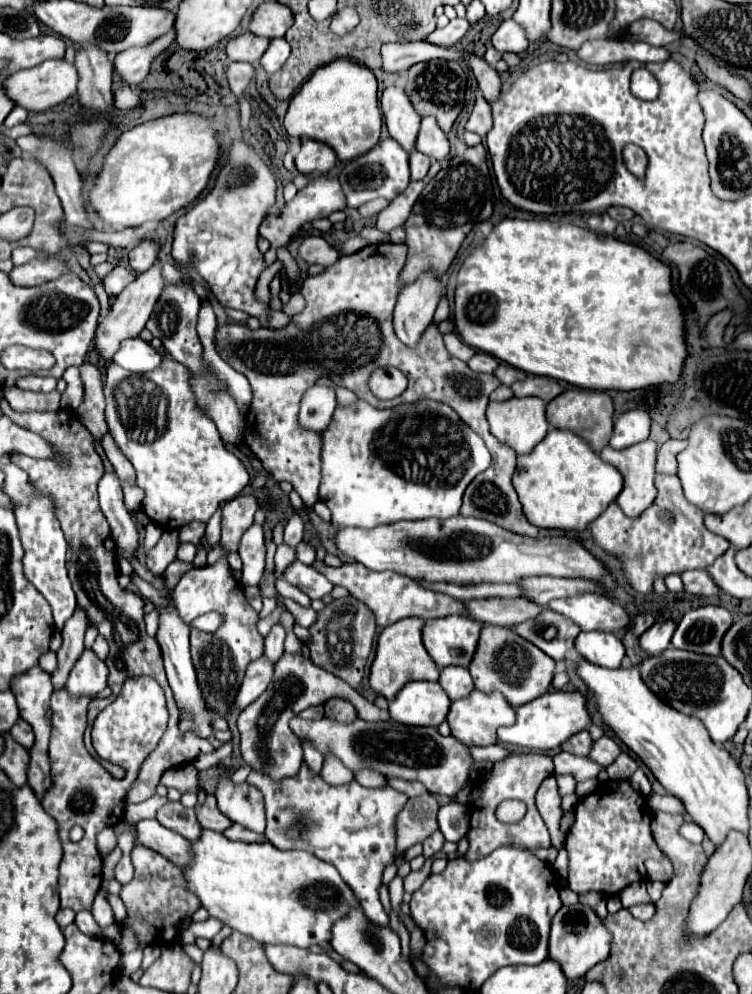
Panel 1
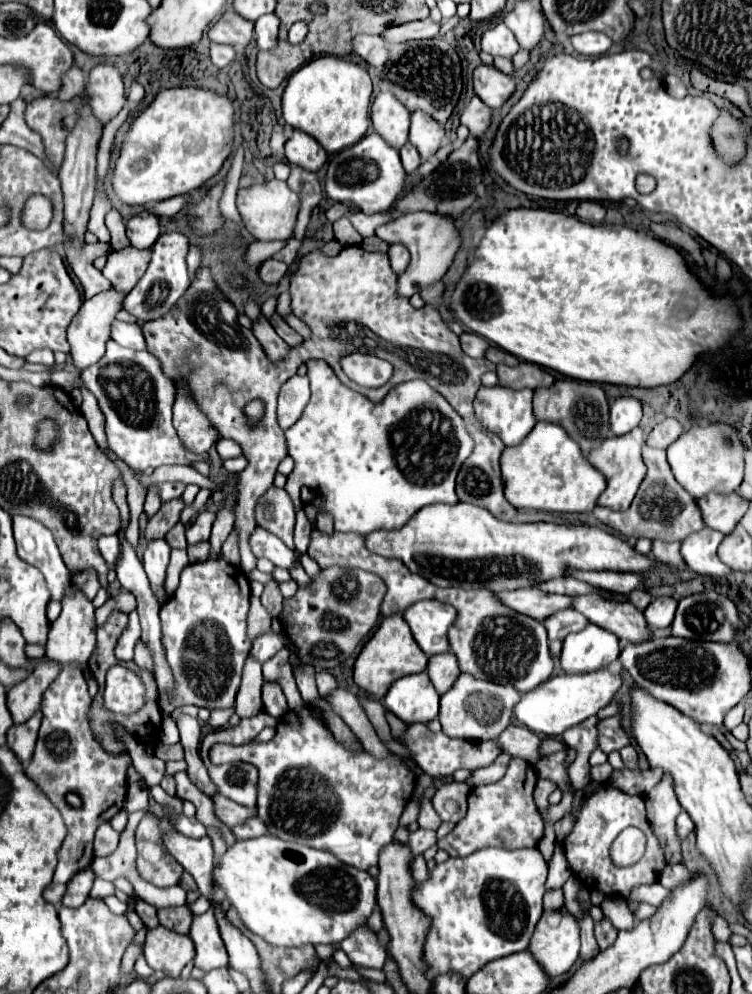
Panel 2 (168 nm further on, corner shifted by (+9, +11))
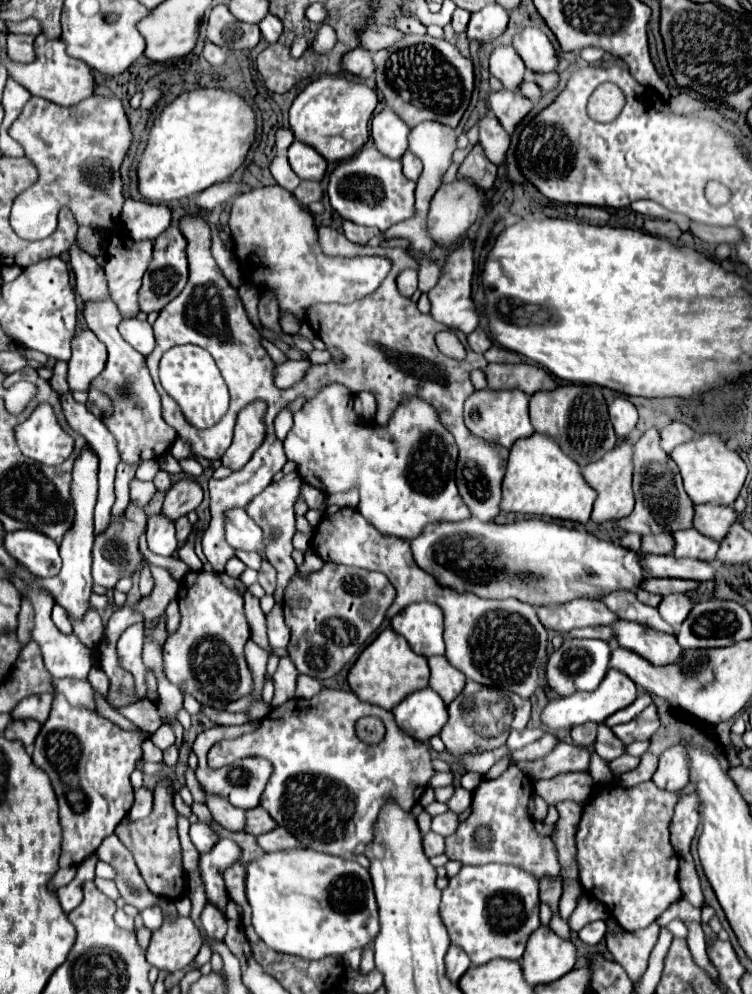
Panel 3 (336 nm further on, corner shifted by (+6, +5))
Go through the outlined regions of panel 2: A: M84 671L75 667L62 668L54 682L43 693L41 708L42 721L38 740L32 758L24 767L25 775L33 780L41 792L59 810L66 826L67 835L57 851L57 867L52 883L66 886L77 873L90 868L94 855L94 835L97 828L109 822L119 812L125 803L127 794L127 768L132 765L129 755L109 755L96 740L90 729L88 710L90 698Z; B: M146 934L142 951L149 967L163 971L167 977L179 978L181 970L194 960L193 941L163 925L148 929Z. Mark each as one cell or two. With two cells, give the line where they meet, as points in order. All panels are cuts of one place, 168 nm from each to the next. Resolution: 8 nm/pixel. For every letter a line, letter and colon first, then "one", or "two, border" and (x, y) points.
A: one
B: one

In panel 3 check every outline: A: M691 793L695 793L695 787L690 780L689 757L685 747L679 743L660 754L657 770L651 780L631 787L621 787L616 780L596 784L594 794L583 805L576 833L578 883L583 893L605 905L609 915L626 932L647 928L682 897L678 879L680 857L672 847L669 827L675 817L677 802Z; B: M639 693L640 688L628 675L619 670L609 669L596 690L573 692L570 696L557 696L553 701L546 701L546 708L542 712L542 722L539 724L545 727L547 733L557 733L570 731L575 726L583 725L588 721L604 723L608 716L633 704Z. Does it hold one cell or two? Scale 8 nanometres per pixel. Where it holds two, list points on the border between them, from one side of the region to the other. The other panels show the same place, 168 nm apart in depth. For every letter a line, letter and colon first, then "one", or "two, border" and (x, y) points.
A: two, border (651, 778), (658, 787), (669, 791), (680, 790), (690, 780)
B: one

